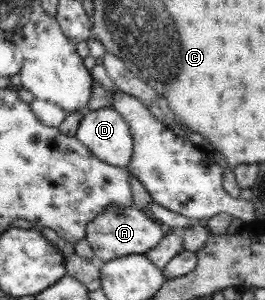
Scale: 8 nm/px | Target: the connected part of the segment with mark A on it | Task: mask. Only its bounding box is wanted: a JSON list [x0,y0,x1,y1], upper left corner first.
[85,206,163,262]

